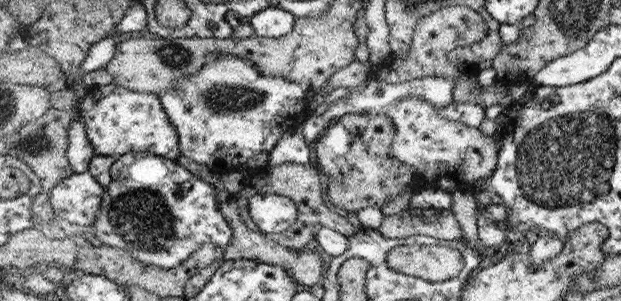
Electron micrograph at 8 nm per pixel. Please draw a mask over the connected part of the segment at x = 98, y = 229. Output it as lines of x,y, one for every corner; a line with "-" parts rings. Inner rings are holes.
149,152
126,153
118,157
115,165
112,165
112,184
108,187
104,195
104,204
102,205
101,213
93,227
95,228
95,233
106,244
130,251
133,257
140,262
145,262
149,266
157,266
163,269
171,269
172,267
183,264
184,261
187,261
191,256
195,255
205,244
219,244
224,248
227,244
231,243
232,239
231,225
228,224
227,218
224,217
224,214
219,209
219,193
216,193
215,185
212,182
205,181
204,178
199,177
192,170
181,165
178,160
172,160
168,157
158,156

